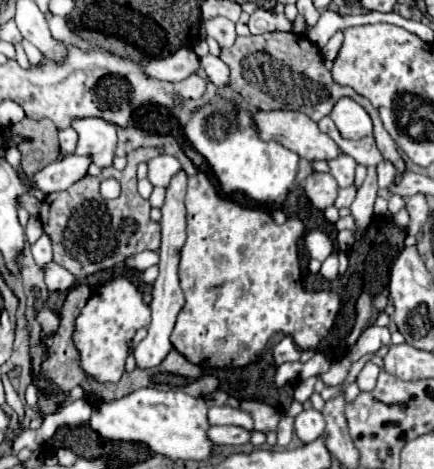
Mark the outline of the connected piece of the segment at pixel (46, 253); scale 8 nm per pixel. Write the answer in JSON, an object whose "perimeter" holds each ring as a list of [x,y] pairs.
{"perimeter":[[[43,234],[33,246],[31,246],[31,252],[33,252],[33,258],[37,262],[37,266],[43,270],[51,260],[53,260],[53,254],[51,254],[51,240],[47,234]]]}

